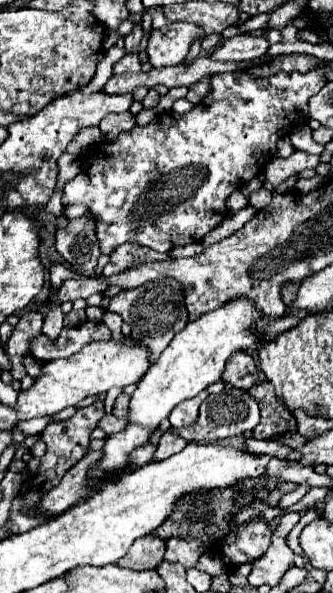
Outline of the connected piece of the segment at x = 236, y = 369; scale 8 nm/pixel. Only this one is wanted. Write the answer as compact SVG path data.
M245 351L231 355L231 361L227 361L227 371L223 373L223 381L249 391L257 383L257 367L253 357Z

